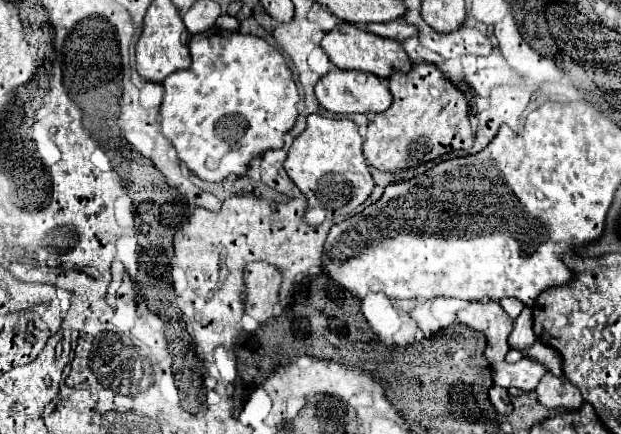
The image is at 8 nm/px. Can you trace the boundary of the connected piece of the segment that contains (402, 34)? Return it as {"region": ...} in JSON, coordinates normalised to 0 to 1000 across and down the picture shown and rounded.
{"region":[[[636,44],[636,48],[623,48],[623,53],[594,53],[594,58],[588,58],[588,67],[601,81],[636,90],[636,94],[668,85],[668,62],[649,53],[649,44]]]}

